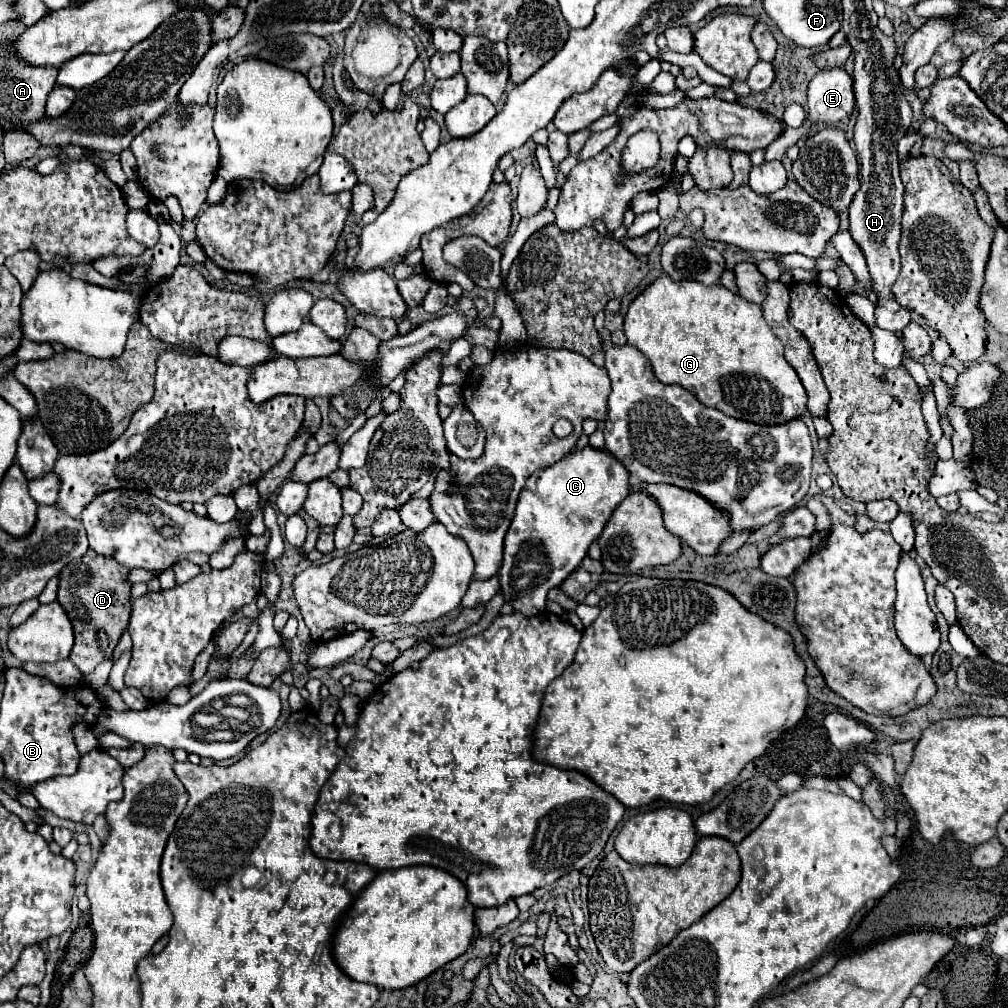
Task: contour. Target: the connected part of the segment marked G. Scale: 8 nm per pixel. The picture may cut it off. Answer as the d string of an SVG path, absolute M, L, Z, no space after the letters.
M661 275L629 305L623 329L627 341L651 361L653 373L661 383L685 387L705 407L757 425L781 425L803 417L807 411L805 387L795 369L785 361L783 343L765 323L761 307L737 297L723 285L705 287L697 281L675 283L667 275Z

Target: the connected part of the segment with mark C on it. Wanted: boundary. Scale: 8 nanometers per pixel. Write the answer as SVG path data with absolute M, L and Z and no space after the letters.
M593 447L569 453L559 463L531 475L527 479L527 487L519 495L513 521L505 535L503 565L499 569L499 583L505 601L525 617L543 613L549 589L559 587L575 571L575 567L587 555L589 545L599 539L607 519L627 495L629 495L629 473L625 471L625 467L607 451L597 451Z

